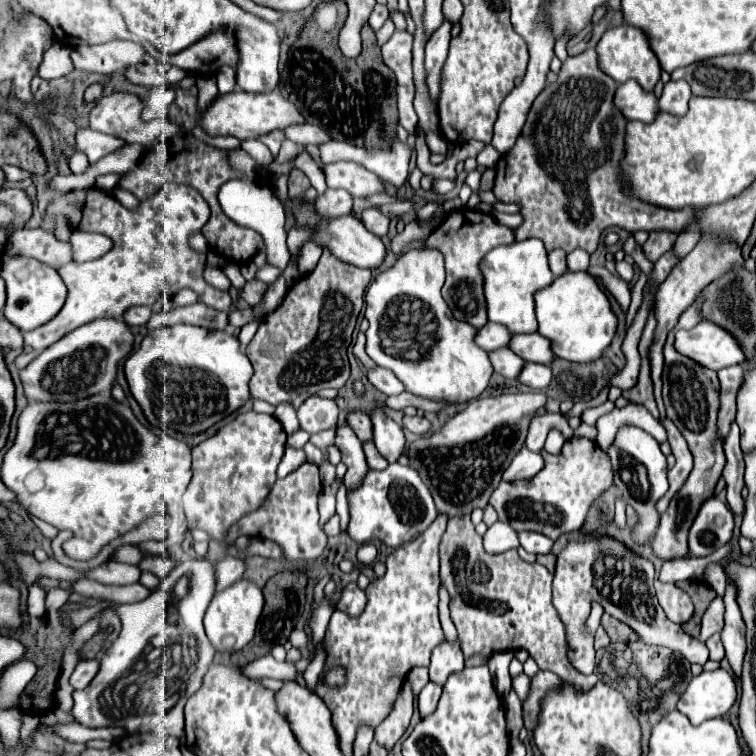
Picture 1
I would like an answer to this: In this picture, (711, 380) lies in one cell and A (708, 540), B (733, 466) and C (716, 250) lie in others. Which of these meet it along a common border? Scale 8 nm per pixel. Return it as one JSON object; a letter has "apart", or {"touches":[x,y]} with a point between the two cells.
{"A":{"touches":[692,523]},"B":{"touches":[724,456]},"C":{"touches":[663,353]}}

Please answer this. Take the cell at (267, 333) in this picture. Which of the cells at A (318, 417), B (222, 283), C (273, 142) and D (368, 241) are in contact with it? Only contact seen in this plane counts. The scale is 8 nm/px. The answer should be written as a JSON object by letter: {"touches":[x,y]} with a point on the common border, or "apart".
{"A":{"touches":[306,399]},"B":"apart","C":"apart","D":{"touches":[346,262]}}

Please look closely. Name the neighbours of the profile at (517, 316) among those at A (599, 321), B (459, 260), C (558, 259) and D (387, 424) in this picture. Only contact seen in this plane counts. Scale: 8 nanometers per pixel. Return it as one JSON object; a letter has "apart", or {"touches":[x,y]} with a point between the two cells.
{"A":{"touches":[534,303]},"B":{"touches":[483,275]},"C":{"touches":[549,265]},"D":"apart"}

